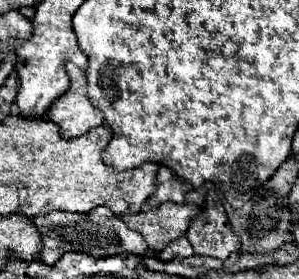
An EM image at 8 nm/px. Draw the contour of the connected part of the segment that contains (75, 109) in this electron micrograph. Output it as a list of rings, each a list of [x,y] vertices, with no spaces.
[[[67,63],[71,79],[69,91],[55,101],[51,111],[43,119],[51,119],[61,127],[63,137],[79,137],[89,129],[103,123],[103,113],[87,99],[87,73],[75,63]]]

